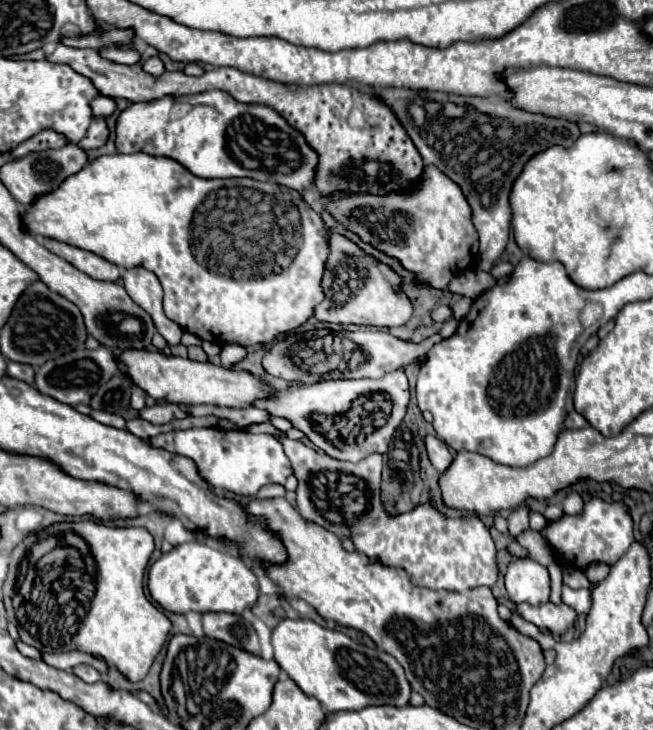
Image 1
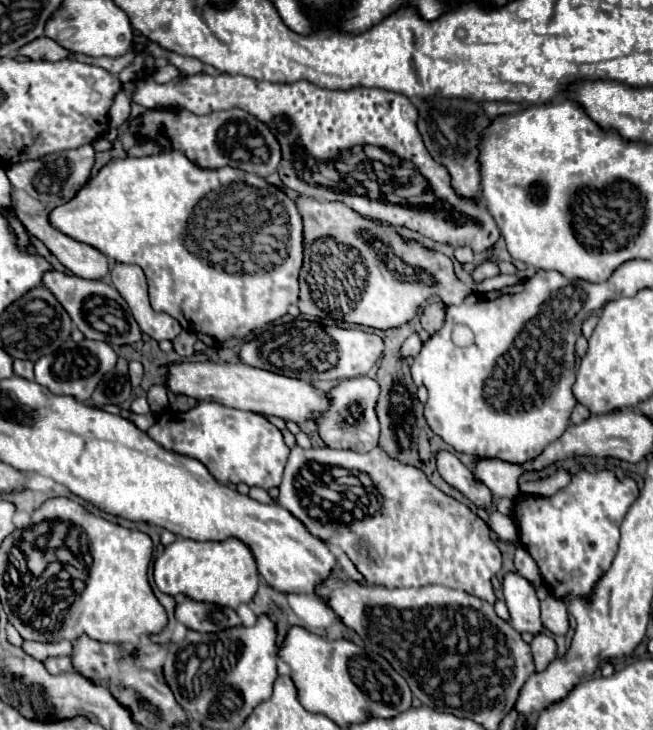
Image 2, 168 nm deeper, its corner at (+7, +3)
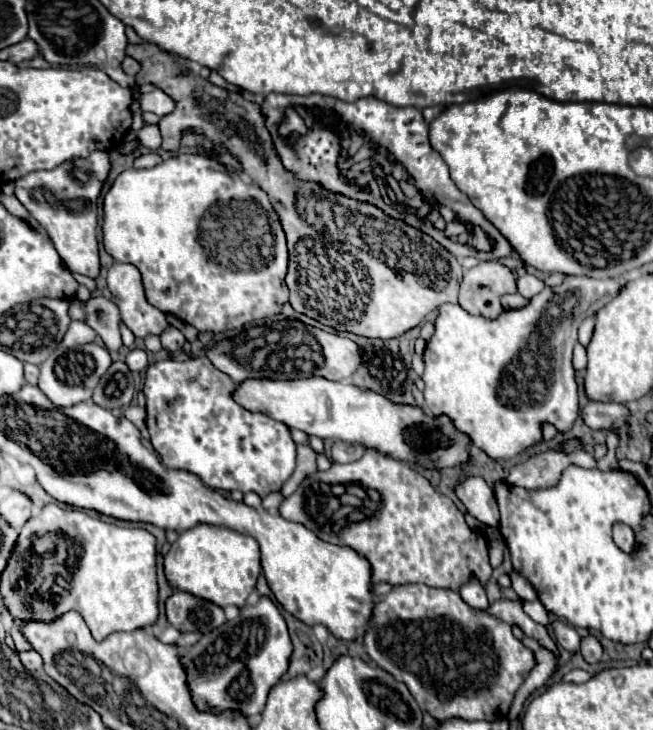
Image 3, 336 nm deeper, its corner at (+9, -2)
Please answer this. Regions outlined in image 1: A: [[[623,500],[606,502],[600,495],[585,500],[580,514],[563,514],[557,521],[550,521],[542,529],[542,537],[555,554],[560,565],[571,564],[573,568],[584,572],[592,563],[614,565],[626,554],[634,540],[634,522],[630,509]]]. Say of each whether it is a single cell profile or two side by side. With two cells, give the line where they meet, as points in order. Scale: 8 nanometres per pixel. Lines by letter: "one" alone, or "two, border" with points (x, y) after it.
A: one

